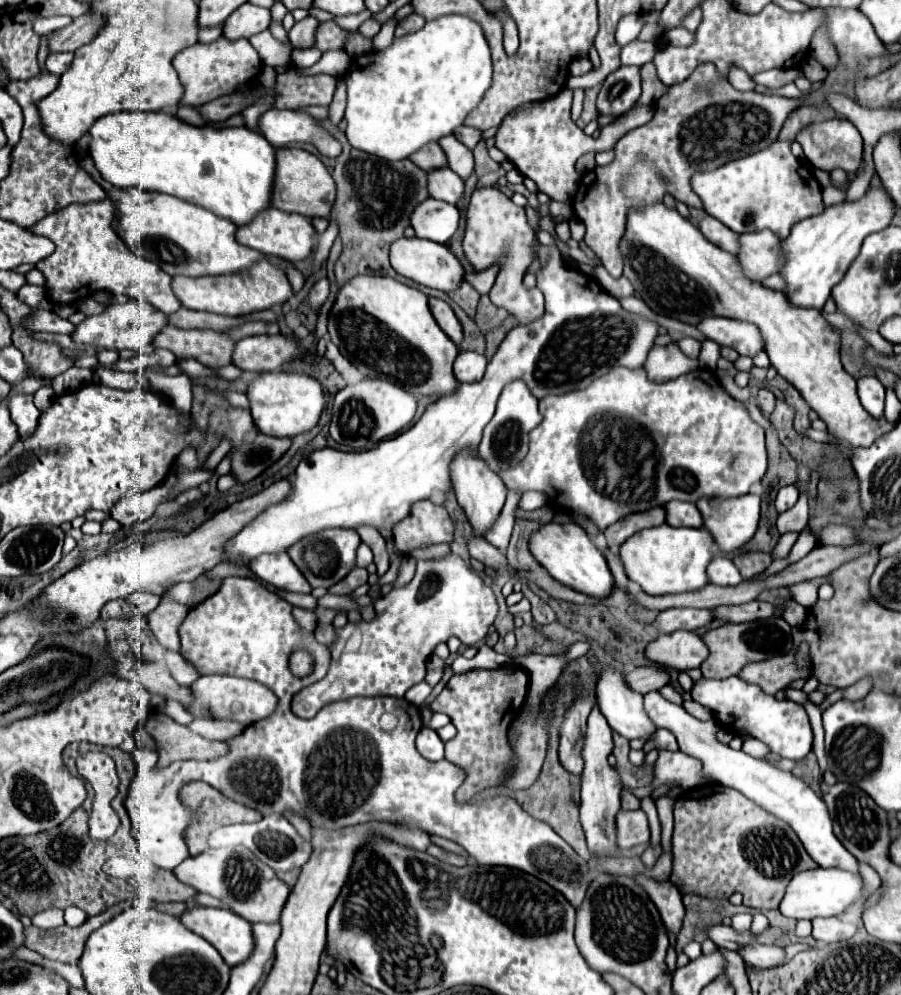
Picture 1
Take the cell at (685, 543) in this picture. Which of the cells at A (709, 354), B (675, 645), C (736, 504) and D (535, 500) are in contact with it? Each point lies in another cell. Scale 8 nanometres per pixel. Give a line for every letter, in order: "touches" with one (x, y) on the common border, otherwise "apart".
A: apart
B: apart
C: touches (712, 536)
D: apart

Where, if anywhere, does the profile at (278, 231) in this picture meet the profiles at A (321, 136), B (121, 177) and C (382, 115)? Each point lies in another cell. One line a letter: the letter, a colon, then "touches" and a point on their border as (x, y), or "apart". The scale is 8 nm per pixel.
A: apart
B: touches (255, 218)
C: apart

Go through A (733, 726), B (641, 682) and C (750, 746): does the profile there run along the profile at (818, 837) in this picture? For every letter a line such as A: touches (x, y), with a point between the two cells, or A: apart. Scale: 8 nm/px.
A: touches (717, 722)
B: touches (650, 691)
C: touches (751, 755)

